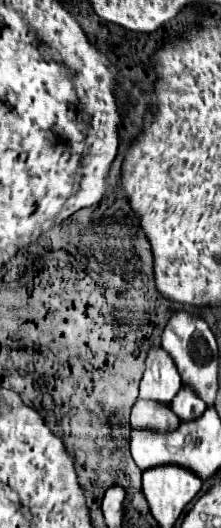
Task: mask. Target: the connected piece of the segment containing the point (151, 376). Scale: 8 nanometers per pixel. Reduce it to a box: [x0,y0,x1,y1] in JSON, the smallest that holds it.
[140,346,182,402]

